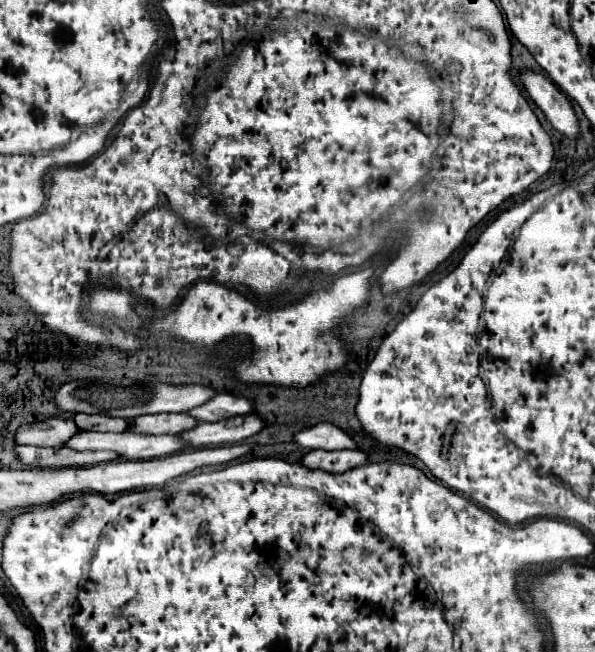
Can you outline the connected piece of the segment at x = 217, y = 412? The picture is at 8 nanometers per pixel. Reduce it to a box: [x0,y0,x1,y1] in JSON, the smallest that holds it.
[186,394,252,422]

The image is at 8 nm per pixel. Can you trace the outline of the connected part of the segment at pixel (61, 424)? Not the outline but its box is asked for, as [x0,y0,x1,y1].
[14,418,76,448]

